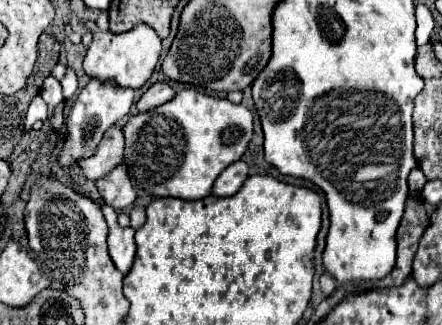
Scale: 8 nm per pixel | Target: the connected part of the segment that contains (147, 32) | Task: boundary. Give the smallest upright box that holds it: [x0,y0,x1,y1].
[80,19,162,89]

